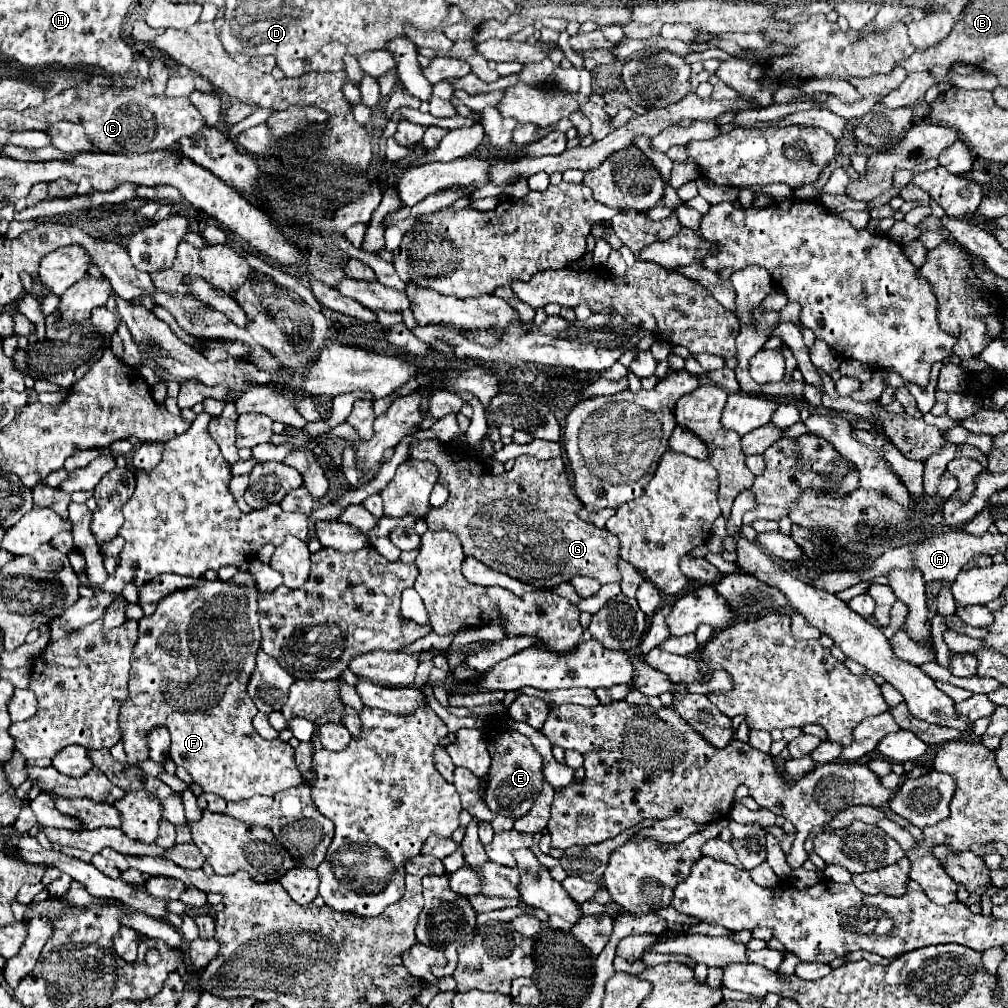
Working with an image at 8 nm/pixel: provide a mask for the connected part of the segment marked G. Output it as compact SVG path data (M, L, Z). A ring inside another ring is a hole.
M424 440L424 442L412 442L410 444L410 454L408 458L414 458L414 460L422 460L422 462L432 462L436 464L438 468L438 482L444 484L450 492L446 504L442 504L440 508L432 508L428 512L428 516L424 518L428 522L428 530L446 530L446 532L452 532L460 538L462 542L462 548L464 548L464 554L466 556L472 556L476 560L480 560L484 566L492 568L492 570L498 570L498 572L504 572L508 574L510 578L516 578L520 582L526 582L526 584L532 584L532 586L558 586L562 582L568 582L572 576L586 576L586 578L594 578L598 580L600 584L612 584L612 582L620 582L620 572L618 572L618 538L610 532L610 530L600 530L596 528L592 522L586 522L578 516L580 508L582 508L582 502L574 496L572 492L572 486L570 486L570 480L568 480L568 474L566 474L566 466L564 466L564 460L562 458L552 458L552 460L536 460L532 456L520 456L516 458L516 464L510 472L504 472L500 476L492 474L486 466L484 466L484 460L482 456L478 454L472 454L472 452L458 452L462 450L462 444L444 444L440 440Z

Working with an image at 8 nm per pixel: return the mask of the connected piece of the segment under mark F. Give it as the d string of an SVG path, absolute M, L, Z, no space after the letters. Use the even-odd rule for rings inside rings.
M204 580L200 588L190 588L190 590L178 590L166 598L162 598L162 602L158 604L158 610L152 616L142 618L138 624L138 642L134 646L132 652L132 670L130 670L130 682L128 682L128 692L130 696L126 698L126 702L120 708L120 728L122 728L122 740L124 740L124 750L126 750L126 762L128 764L140 764L144 760L144 738L150 730L154 728L168 728L170 736L172 736L172 760L176 762L176 766L182 766L188 770L188 774L194 778L196 784L200 784L204 788L204 792L212 792L222 796L224 800L244 800L250 798L254 794L264 794L264 796L274 796L280 790L292 788L296 784L302 784L302 776L294 764L292 752L294 748L288 743L277 738L276 740L264 740L252 726L252 720L256 716L256 706L252 702L252 698L246 692L250 674L254 670L256 664L256 652L260 650L260 628L258 628L258 590L254 586L244 588L244 586L236 586L230 582L222 582L222 580Z

